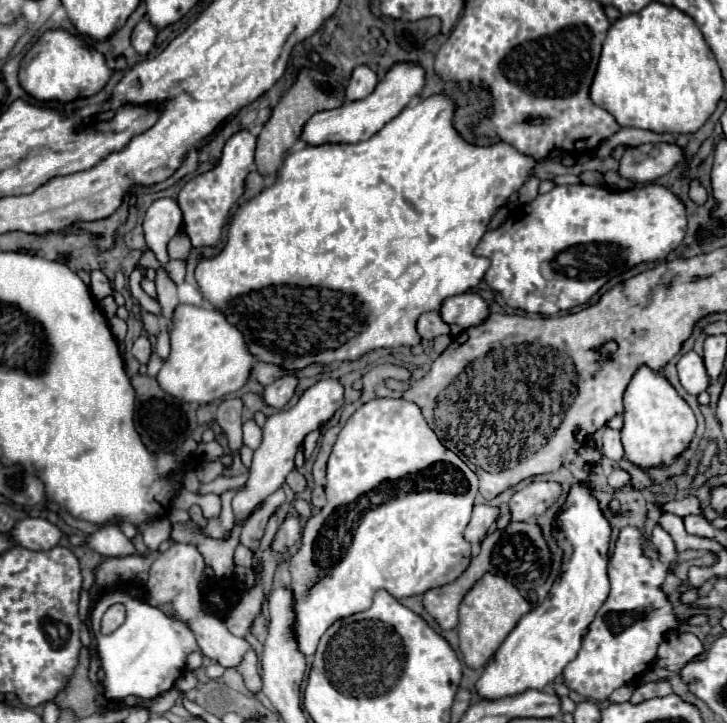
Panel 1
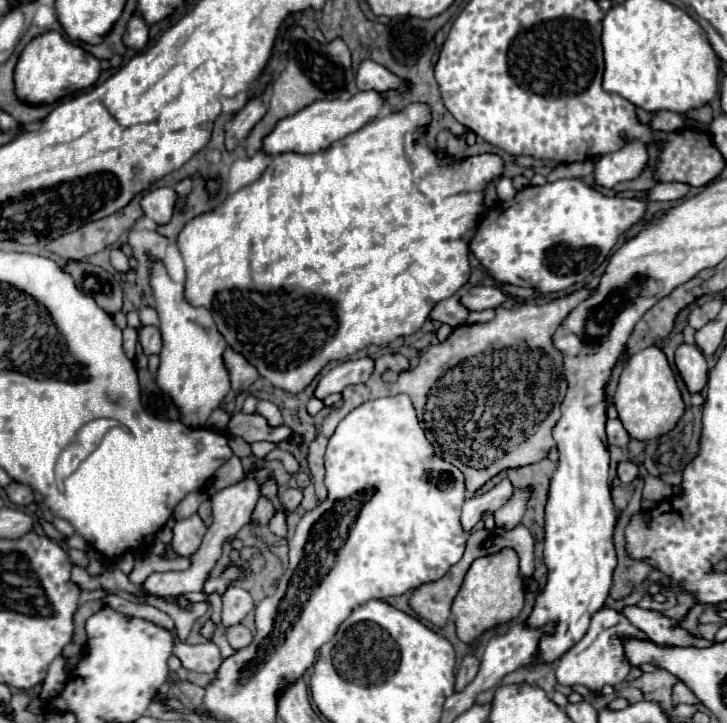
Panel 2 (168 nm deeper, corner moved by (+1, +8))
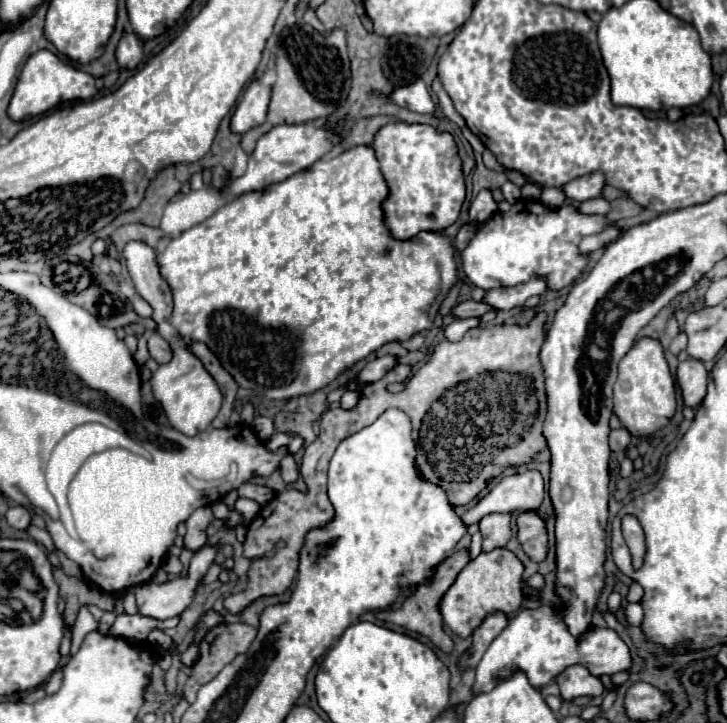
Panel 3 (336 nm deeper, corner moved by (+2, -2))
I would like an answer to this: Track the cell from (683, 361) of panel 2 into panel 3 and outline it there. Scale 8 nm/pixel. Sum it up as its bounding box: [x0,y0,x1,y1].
[676,360,708,408]

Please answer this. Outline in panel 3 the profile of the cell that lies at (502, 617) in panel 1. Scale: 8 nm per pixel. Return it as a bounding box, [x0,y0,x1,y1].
[440,548,522,638]

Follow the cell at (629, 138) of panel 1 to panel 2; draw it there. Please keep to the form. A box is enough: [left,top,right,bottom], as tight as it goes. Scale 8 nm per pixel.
[649,110,683,132]

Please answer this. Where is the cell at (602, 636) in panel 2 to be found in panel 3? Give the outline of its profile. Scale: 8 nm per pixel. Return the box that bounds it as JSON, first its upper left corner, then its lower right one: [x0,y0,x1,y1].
[558,664,604,700]

